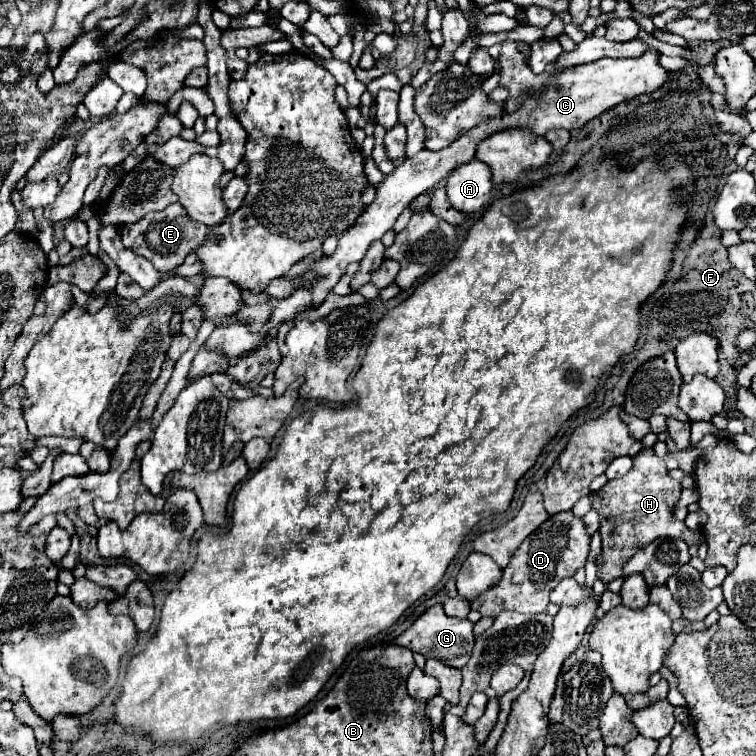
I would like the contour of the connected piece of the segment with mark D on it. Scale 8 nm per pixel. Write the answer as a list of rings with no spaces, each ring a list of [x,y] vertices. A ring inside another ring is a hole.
[[[572,510],[554,514],[534,534],[530,534],[520,544],[520,548],[512,554],[508,566],[504,568],[504,574],[502,574],[500,582],[494,588],[490,588],[484,594],[480,594],[478,598],[474,598],[470,602],[470,606],[472,606],[472,610],[478,610],[480,614],[488,614],[488,616],[496,616],[500,610],[516,610],[516,612],[522,612],[522,614],[540,614],[540,612],[545,612],[550,592],[556,588],[556,584],[564,576],[572,576],[578,568],[584,566],[588,552],[590,552],[590,536],[586,532],[586,526],[584,526],[582,518],[574,516]]]

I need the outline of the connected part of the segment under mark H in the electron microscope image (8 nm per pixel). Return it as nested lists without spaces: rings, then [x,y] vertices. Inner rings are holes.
[[[642,448],[636,456],[632,456],[634,466],[628,474],[616,480],[608,480],[602,490],[592,492],[592,508],[600,514],[600,534],[602,534],[602,550],[604,550],[604,564],[598,570],[602,582],[612,582],[622,578],[622,566],[634,554],[638,546],[654,538],[682,538],[688,544],[700,544],[702,534],[692,532],[686,528],[684,522],[678,522],[674,514],[670,514],[670,506],[680,496],[680,482],[668,478],[668,470],[664,460],[652,450]]]

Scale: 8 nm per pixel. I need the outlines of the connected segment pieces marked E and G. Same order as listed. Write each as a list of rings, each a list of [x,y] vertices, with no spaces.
[[[174,202],[160,212],[146,214],[146,218],[134,222],[134,226],[124,226],[122,228],[122,242],[134,254],[150,260],[158,272],[170,272],[176,266],[180,266],[190,252],[196,252],[198,246],[202,246],[202,242],[206,240],[206,234],[208,234],[208,228],[204,224],[194,222],[186,214],[182,204]]]
[[[436,604],[432,608],[428,608],[404,634],[400,634],[394,644],[398,646],[404,646],[412,652],[418,652],[422,654],[424,658],[434,658],[434,660],[440,660],[444,662],[446,666],[452,666],[452,668],[462,668],[466,666],[468,658],[470,658],[470,646],[474,646],[474,634],[472,634],[472,628],[474,624],[464,618],[450,618],[444,614],[442,610],[442,604]]]

